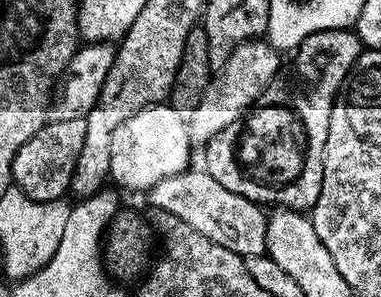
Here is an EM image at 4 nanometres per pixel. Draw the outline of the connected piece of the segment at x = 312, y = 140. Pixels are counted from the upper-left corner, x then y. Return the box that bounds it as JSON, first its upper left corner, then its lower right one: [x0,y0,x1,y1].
[203,28,361,213]

